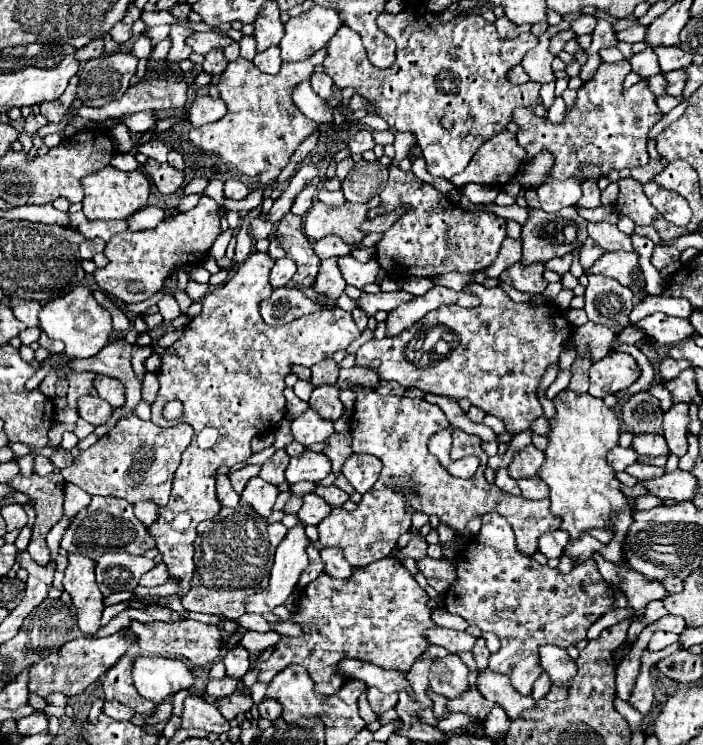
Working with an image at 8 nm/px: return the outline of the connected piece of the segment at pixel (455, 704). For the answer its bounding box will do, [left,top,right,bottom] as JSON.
[447,687,495,721]

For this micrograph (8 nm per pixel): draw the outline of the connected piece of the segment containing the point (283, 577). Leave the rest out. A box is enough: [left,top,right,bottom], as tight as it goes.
[245,523,309,615]

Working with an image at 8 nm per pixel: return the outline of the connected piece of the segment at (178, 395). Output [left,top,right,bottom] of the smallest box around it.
[149,251,361,597]

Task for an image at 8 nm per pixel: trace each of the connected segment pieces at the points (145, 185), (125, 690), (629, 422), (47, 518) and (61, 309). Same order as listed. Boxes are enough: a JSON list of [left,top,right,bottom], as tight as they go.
[[81,165,151,219],[103,647,157,715],[621,391,663,435],[7,473,65,565],[39,285,113,357]]

